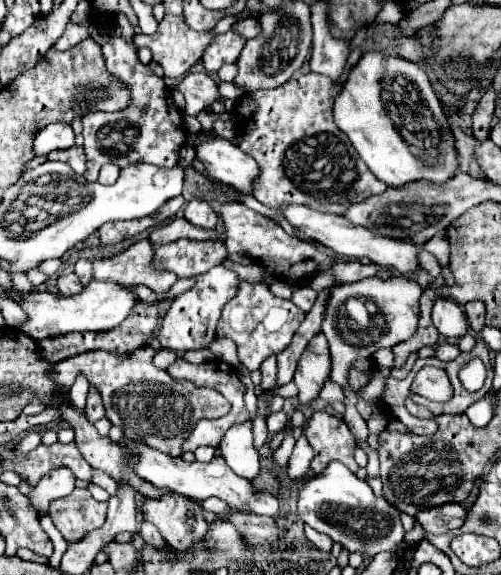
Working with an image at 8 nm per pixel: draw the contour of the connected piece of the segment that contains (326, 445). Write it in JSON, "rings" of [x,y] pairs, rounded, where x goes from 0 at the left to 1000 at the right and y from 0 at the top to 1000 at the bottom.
{"rings":[[[653,715],[625,718],[625,725],[613,732],[609,760],[629,784],[629,795],[621,802],[625,826],[641,823],[649,809],[665,798],[681,802],[705,823],[717,819],[717,809],[705,798],[709,763],[681,725],[661,722]]]}

